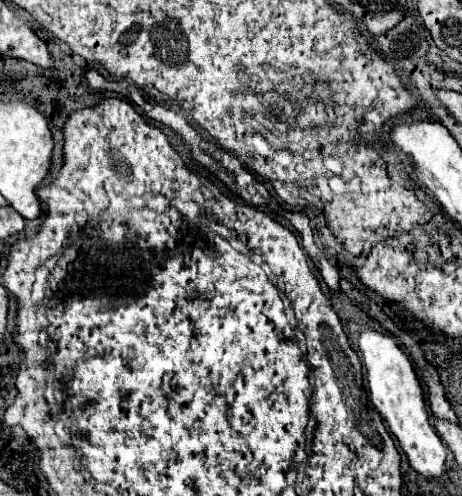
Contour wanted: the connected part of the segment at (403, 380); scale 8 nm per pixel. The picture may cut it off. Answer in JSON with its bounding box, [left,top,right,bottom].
[359,327,445,477]

